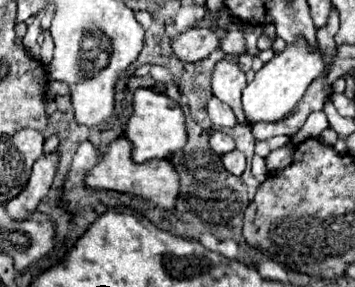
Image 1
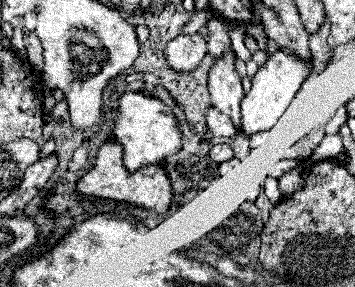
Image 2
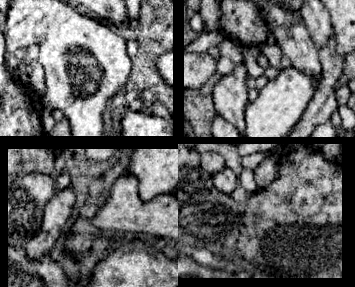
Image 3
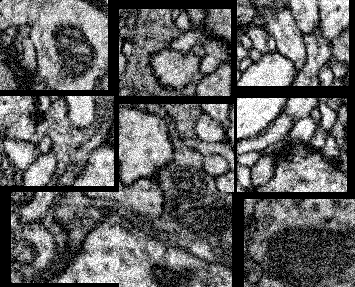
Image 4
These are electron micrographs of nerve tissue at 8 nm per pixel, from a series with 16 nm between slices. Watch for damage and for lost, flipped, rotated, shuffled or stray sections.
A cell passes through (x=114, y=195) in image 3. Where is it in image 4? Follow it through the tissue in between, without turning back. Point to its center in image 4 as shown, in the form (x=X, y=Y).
(x=104, y=180)

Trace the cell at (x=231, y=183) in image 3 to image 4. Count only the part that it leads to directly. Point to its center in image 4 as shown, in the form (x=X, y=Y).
(x=229, y=186)

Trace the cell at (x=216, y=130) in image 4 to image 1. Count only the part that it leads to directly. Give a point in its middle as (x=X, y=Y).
(x=221, y=115)

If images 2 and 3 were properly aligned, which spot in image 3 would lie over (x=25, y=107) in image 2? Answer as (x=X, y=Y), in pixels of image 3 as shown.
(x=23, y=128)

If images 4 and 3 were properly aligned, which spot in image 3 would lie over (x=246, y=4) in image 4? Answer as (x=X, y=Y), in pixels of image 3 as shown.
(x=260, y=23)

